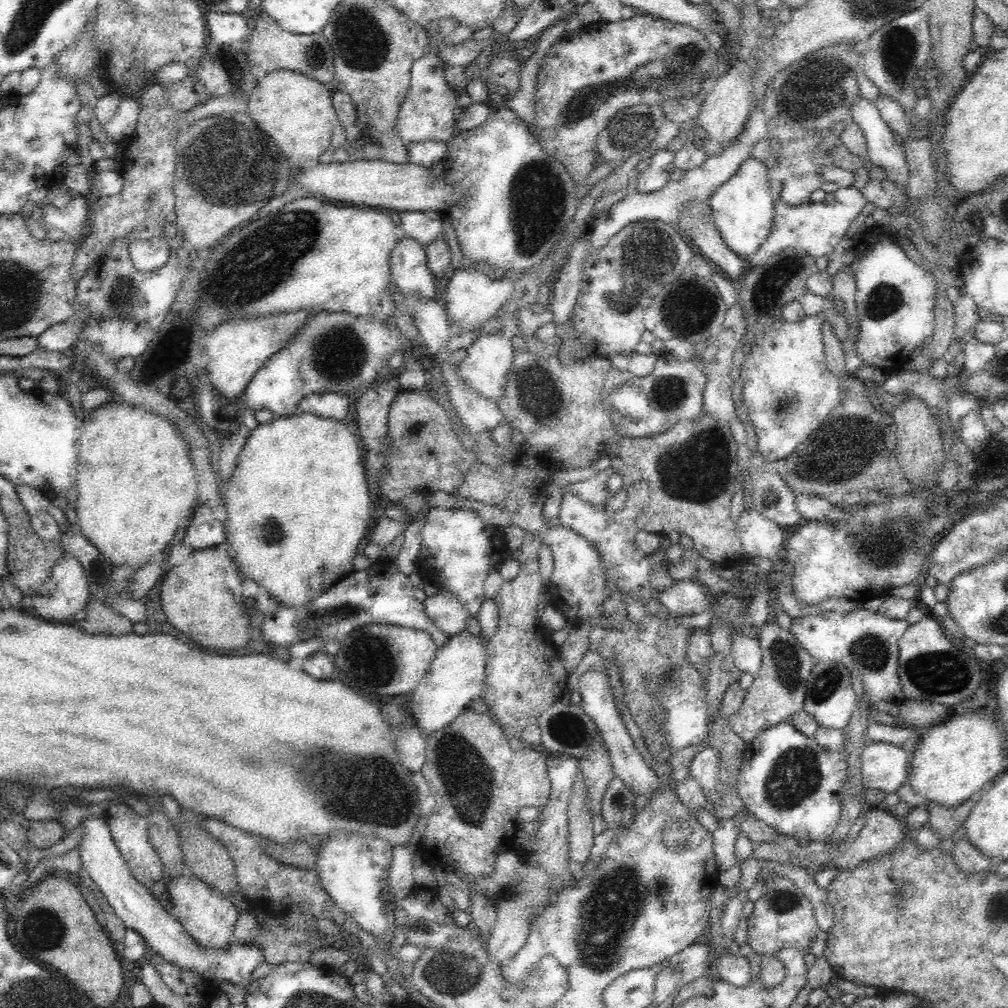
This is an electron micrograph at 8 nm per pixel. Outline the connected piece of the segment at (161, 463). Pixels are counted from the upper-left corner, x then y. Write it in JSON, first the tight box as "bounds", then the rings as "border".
{"bounds":[75,400,198,570],"border":[[[110,400],[101,404],[99,407],[90,410],[85,414],[84,422],[82,424],[82,436],[78,443],[78,462],[76,466],[75,489],[78,492],[78,501],[75,504],[75,512],[77,513],[77,525],[82,534],[92,543],[110,562],[115,565],[124,564],[126,566],[134,567],[134,570],[140,568],[143,564],[149,563],[156,554],[160,554],[168,544],[172,537],[178,530],[178,521],[182,518],[189,518],[192,512],[198,505],[196,502],[198,479],[196,476],[196,469],[192,464],[190,454],[188,452],[188,443],[182,437],[182,434],[176,432],[174,424],[164,424],[166,420],[162,415],[154,413],[142,406],[132,404],[119,403]]]}

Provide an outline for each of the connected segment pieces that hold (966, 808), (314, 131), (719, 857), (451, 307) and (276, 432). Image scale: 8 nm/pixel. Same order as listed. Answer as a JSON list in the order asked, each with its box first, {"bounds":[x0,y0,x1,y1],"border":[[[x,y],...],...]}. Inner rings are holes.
[{"bounds":[926,792,980,839],"border":[[[980,792],[962,802],[962,804],[957,804],[956,807],[947,807],[934,801],[927,802],[929,822],[926,826],[936,830],[943,839],[952,837],[956,828],[962,826],[966,821],[966,817],[970,814],[972,806],[974,806],[974,800],[978,798],[979,794]]]},{"bounds":[246,70,338,168],"border":[[[274,70],[260,78],[250,90],[246,113],[266,132],[274,146],[294,164],[306,168],[308,162],[319,162],[318,158],[330,144],[332,121],[338,120],[332,107],[332,89],[317,80],[291,70]]]},{"bounds":[712,819,740,870],"border":[[[722,819],[717,830],[712,834],[713,849],[716,863],[720,870],[728,870],[738,862],[735,853],[735,844],[740,836],[740,824],[735,820]]]},{"bounds":[445,265,515,334],"border":[[[464,265],[462,268],[458,268],[455,270],[454,276],[450,278],[445,293],[447,315],[453,332],[459,334],[462,328],[468,328],[468,326],[482,327],[484,322],[491,320],[494,314],[506,304],[514,292],[515,282],[504,278],[503,275],[494,278],[473,268],[472,265]]]},{"bounds":[222,412,372,607],"border":[[[310,412],[282,416],[282,418],[276,418],[274,422],[261,424],[252,430],[244,443],[238,455],[235,471],[229,478],[225,490],[222,490],[223,504],[227,511],[227,519],[224,521],[225,535],[234,564],[238,565],[243,576],[248,576],[248,578],[258,582],[262,590],[266,590],[267,594],[272,595],[279,603],[291,607],[307,603],[309,600],[320,596],[322,591],[330,588],[353,570],[352,560],[357,555],[358,544],[364,538],[368,524],[370,524],[372,502],[368,483],[372,480],[365,473],[365,452],[361,448],[360,436],[352,428],[353,426],[343,420],[326,418]]]}]

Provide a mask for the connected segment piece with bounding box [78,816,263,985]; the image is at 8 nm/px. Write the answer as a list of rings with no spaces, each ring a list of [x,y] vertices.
[[[104,816],[84,818],[80,824],[80,856],[81,867],[92,882],[100,888],[108,904],[120,916],[126,929],[136,931],[156,954],[180,968],[188,968],[198,972],[216,984],[230,981],[234,985],[239,982],[252,983],[263,970],[263,952],[256,944],[238,944],[232,942],[226,948],[204,948],[193,941],[185,931],[182,923],[173,917],[166,901],[155,898],[146,885],[134,877],[118,847],[114,844],[112,834]]]

